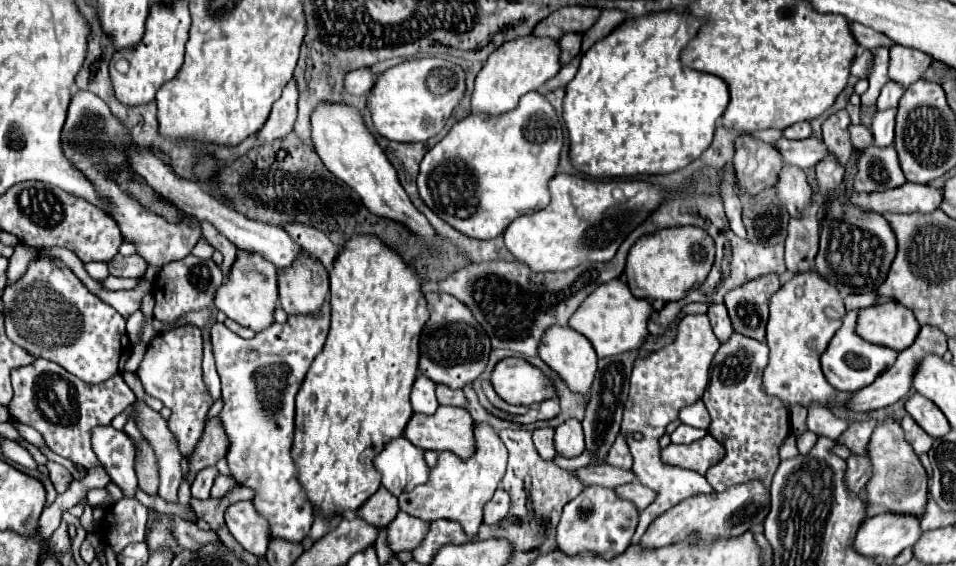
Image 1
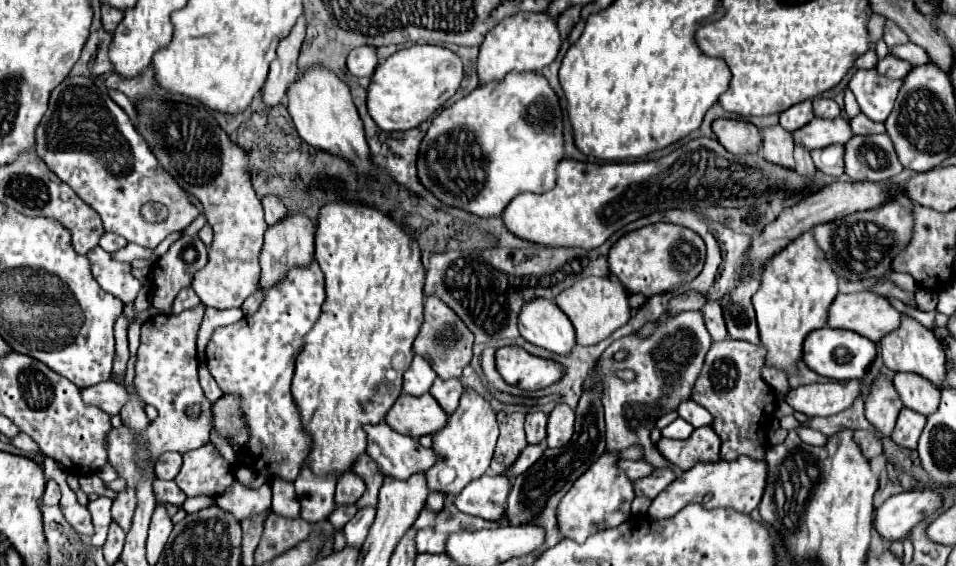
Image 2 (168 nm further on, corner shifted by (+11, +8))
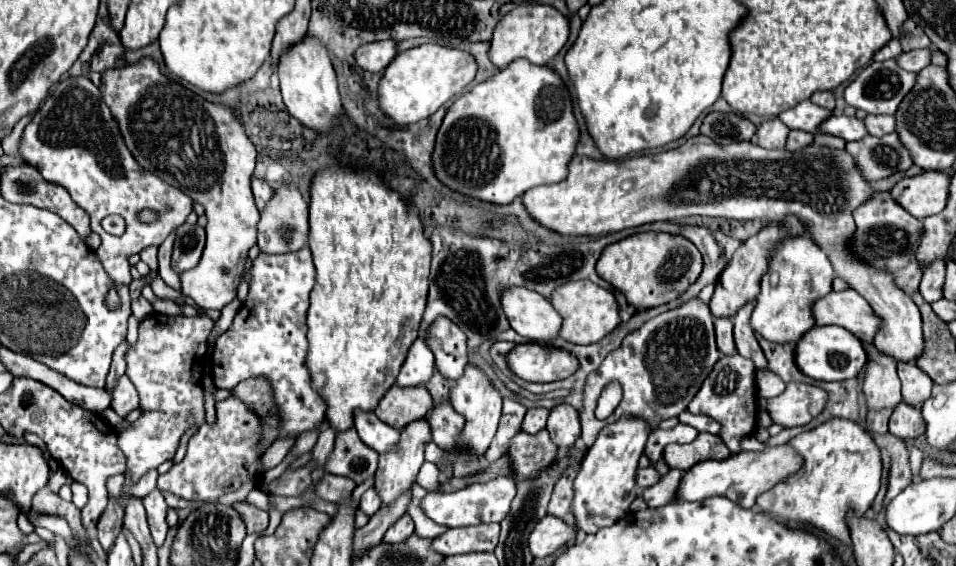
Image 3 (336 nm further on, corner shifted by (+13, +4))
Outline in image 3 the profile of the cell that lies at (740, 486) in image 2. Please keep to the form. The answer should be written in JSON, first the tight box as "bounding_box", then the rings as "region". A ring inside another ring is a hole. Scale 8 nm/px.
{"bounding_box":[678,445,802,507],"region":[[[790,445],[766,447],[762,451],[740,451],[722,461],[702,461],[684,473],[678,489],[678,501],[702,501],[706,497],[722,495],[742,507],[752,507],[760,493],[798,473],[800,467],[802,457]]]}

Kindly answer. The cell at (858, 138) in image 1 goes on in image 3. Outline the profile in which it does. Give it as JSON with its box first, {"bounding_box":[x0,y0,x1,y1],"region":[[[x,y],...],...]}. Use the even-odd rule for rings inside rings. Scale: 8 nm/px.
{"bounding_box":[864,115,896,137],"region":[[[868,115],[864,119],[866,123],[866,129],[870,135],[874,137],[882,137],[882,135],[888,135],[896,129],[896,119],[894,115]]]}

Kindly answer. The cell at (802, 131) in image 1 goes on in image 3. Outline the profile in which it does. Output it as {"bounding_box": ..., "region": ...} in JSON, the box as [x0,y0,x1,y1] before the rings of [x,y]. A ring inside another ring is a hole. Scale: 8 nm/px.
{"bounding_box":[778,101,832,133],"region":[[[802,101],[798,103],[794,109],[788,109],[784,113],[778,115],[778,119],[788,127],[788,129],[800,129],[800,131],[808,131],[808,133],[816,133],[816,129],[830,119],[832,111],[814,105],[812,101]]]}

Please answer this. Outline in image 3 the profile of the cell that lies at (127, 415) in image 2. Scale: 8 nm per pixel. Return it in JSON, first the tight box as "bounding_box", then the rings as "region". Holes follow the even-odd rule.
{"bounding_box":[110,375,138,417],"region":[[[122,375],[120,381],[116,383],[114,387],[114,393],[112,393],[112,405],[110,405],[120,417],[128,415],[130,411],[138,409],[138,391],[136,387],[132,385],[132,381]]]}

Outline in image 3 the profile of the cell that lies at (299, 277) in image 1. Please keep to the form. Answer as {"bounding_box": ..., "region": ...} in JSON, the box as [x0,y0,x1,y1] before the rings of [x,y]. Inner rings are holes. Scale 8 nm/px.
{"bounding_box":[258,183,308,253],"region":[[[282,183],[266,207],[260,211],[258,221],[258,247],[262,253],[292,253],[308,243],[308,203],[292,183]]]}

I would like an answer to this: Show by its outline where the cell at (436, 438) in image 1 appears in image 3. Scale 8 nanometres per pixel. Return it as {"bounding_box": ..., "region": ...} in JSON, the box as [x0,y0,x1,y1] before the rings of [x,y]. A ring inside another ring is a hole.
{"bounding_box":[374,385,432,429],"region":[[[392,385],[376,405],[374,413],[378,419],[394,429],[406,427],[416,419],[424,419],[432,409],[432,397],[426,387],[398,387]]]}

